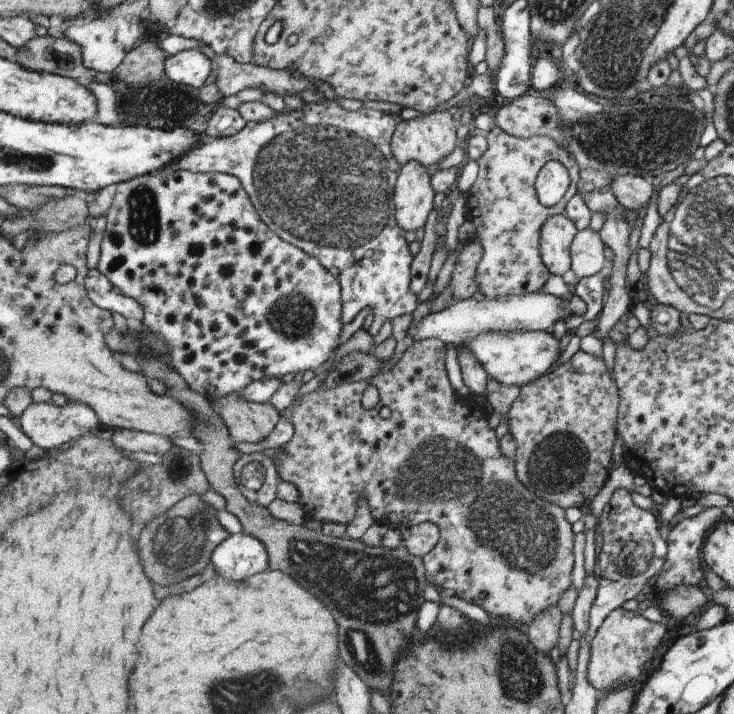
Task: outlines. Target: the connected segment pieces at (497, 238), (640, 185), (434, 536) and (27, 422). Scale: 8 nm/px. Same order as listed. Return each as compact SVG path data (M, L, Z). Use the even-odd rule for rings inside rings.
M493 126L493 130L487 134L487 144L487 152L477 160L481 164L479 180L467 194L467 222L473 222L477 228L475 242L485 246L485 256L477 274L481 294L485 294L489 300L537 294L543 282L551 276L539 250L541 224L551 218L551 214L563 214L563 206L567 206L575 194L575 184L579 184L577 178L581 178L577 172L581 170L577 170L575 158L549 136L533 136L523 140L499 126ZM547 162L561 162L571 180L563 198L551 208L543 206L535 192L537 174Z
M615 176L609 184L609 190L613 202L633 212L641 212L641 208L647 208L647 202L653 194L653 188L647 186L647 182L639 176Z
M427 522L421 526L413 526L413 528L403 528L403 538L405 538L405 546L409 548L411 554L425 558L439 546L441 528L435 522Z
M51 402L51 404L29 406L25 414L17 418L17 424L35 446L43 450L51 450L51 448L59 448L69 440L75 440L75 438L79 440L91 434L91 428L97 428L101 424L101 416L87 402L67 402L65 406L57 406Z

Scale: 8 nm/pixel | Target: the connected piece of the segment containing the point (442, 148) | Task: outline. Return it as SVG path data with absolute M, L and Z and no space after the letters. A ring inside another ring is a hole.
M451 110L433 112L429 116L419 116L413 120L401 120L393 136L393 154L403 166L409 162L421 162L425 168L429 168L437 160L449 156L455 146L461 146L461 142L457 140L457 126L459 122Z

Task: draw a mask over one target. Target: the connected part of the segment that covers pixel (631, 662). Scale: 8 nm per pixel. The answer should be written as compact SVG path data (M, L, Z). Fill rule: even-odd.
M617 608L607 614L607 618L601 622L595 638L589 642L589 668L587 668L587 678L589 684L597 692L609 692L617 690L621 684L635 684L637 676L641 674L641 668L645 666L647 660L651 660L657 644L661 642L665 634L667 622L651 622L647 618L641 618L639 610L627 612L623 608Z

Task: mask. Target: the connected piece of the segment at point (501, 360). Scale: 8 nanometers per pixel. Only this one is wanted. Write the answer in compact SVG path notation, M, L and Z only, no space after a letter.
M493 332L483 334L475 340L465 340L461 346L457 346L457 354L471 350L477 360L485 366L485 370L491 374L491 378L501 380L507 386L527 386L539 380L547 374L551 364L561 356L559 352L559 340L553 338L551 332Z

